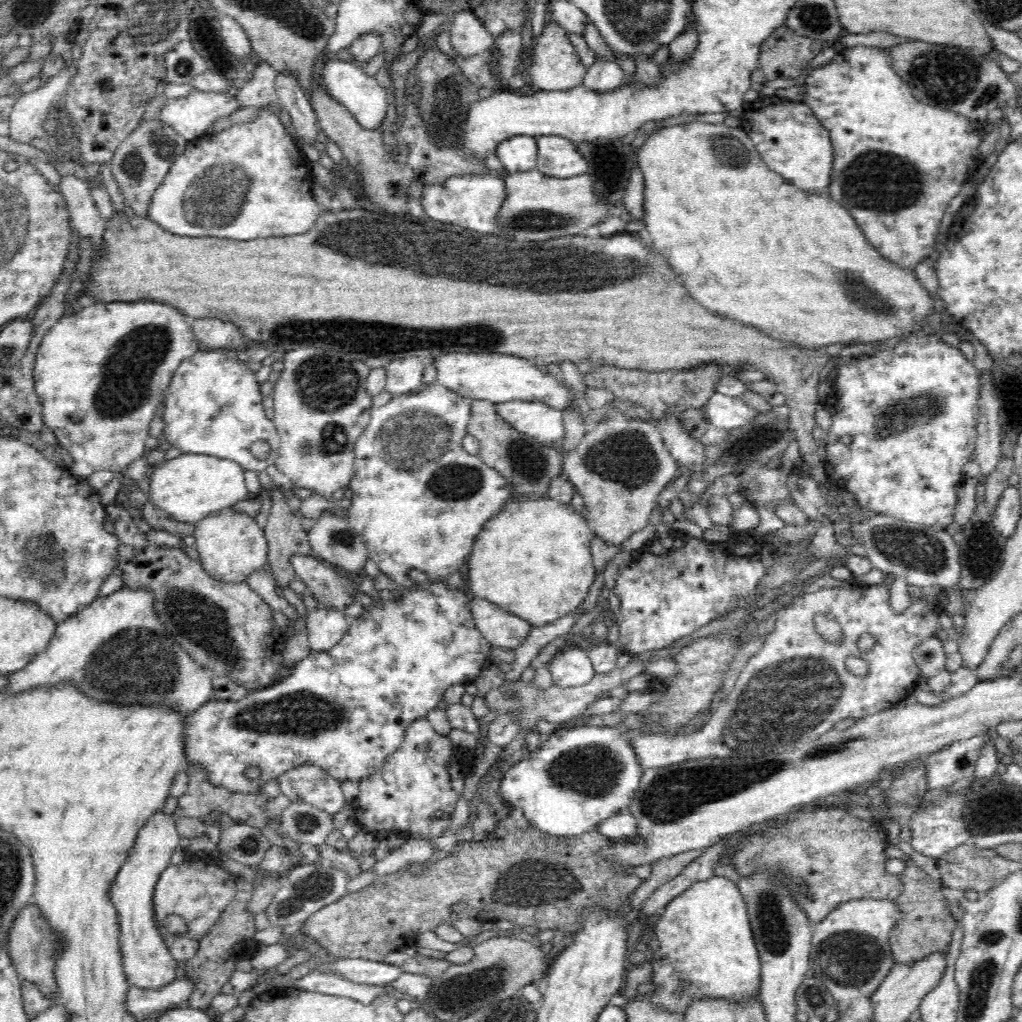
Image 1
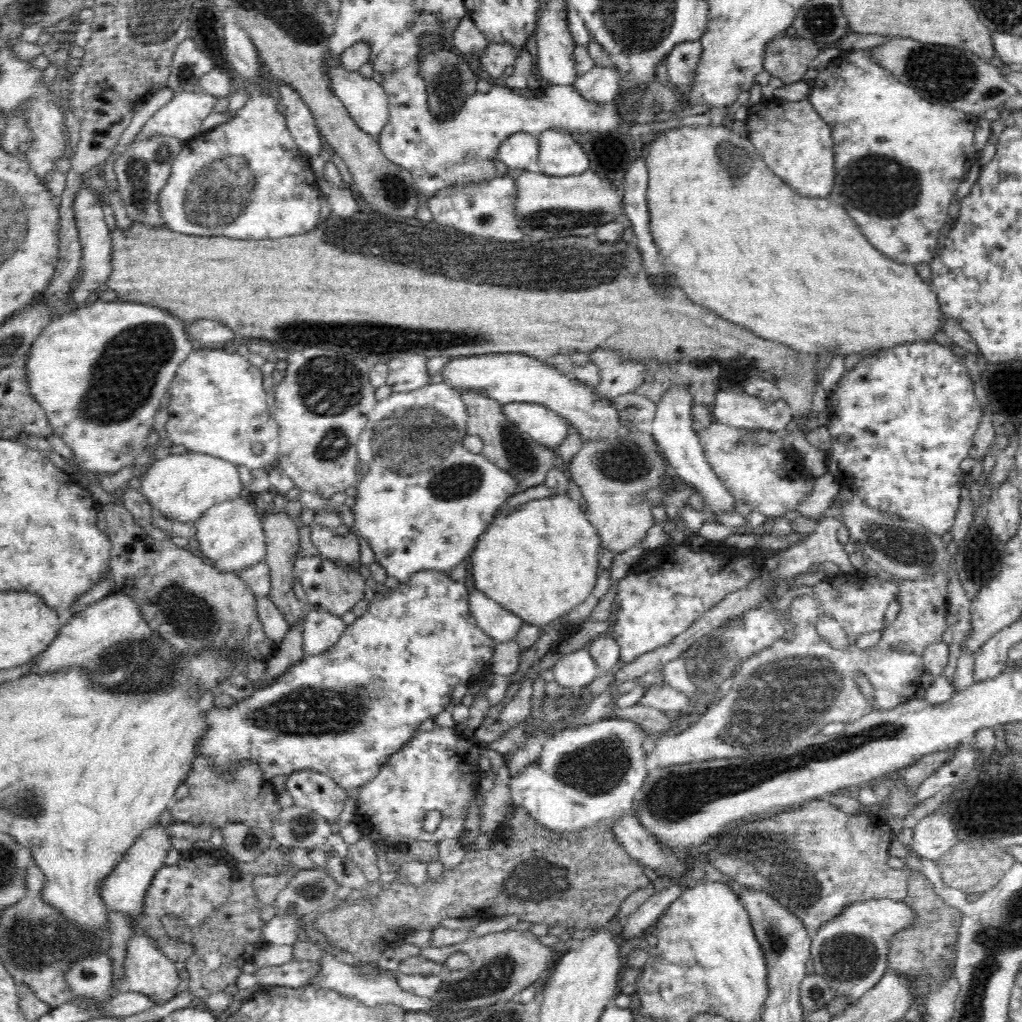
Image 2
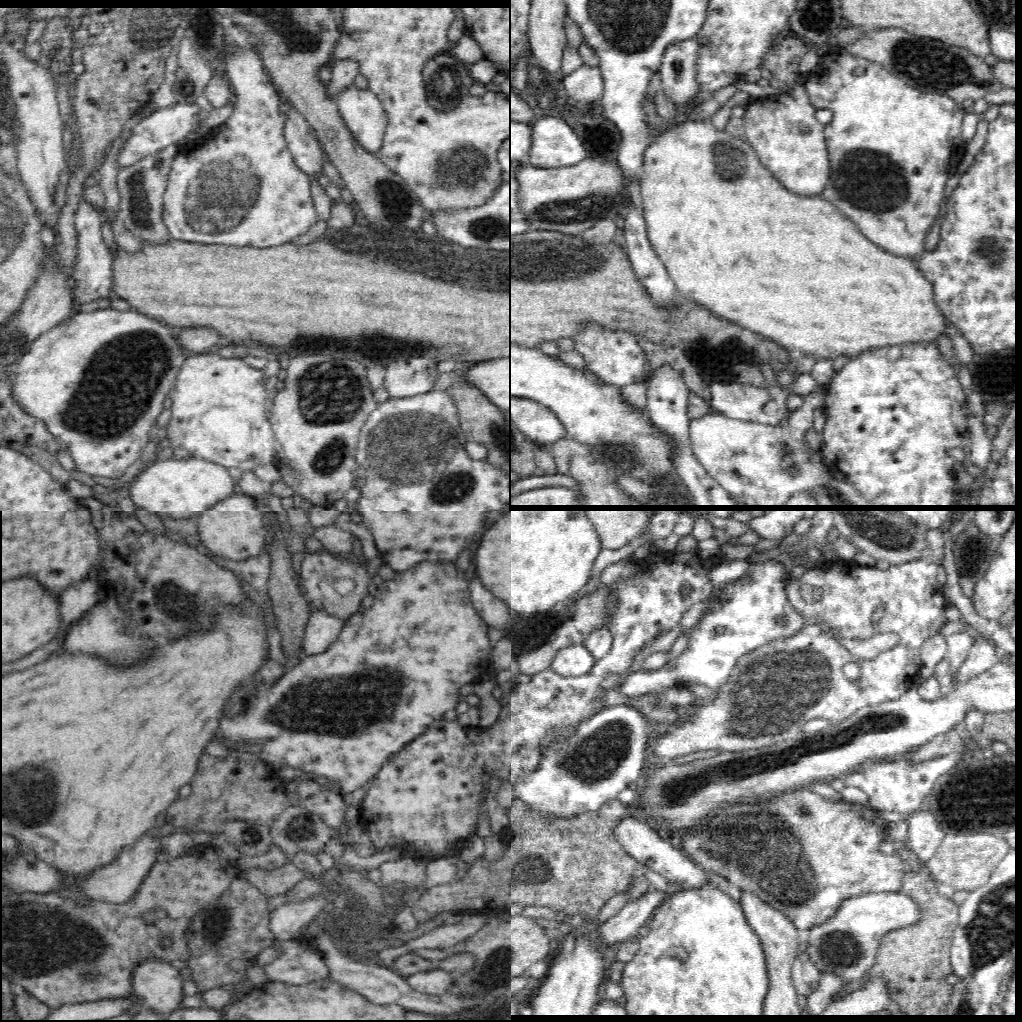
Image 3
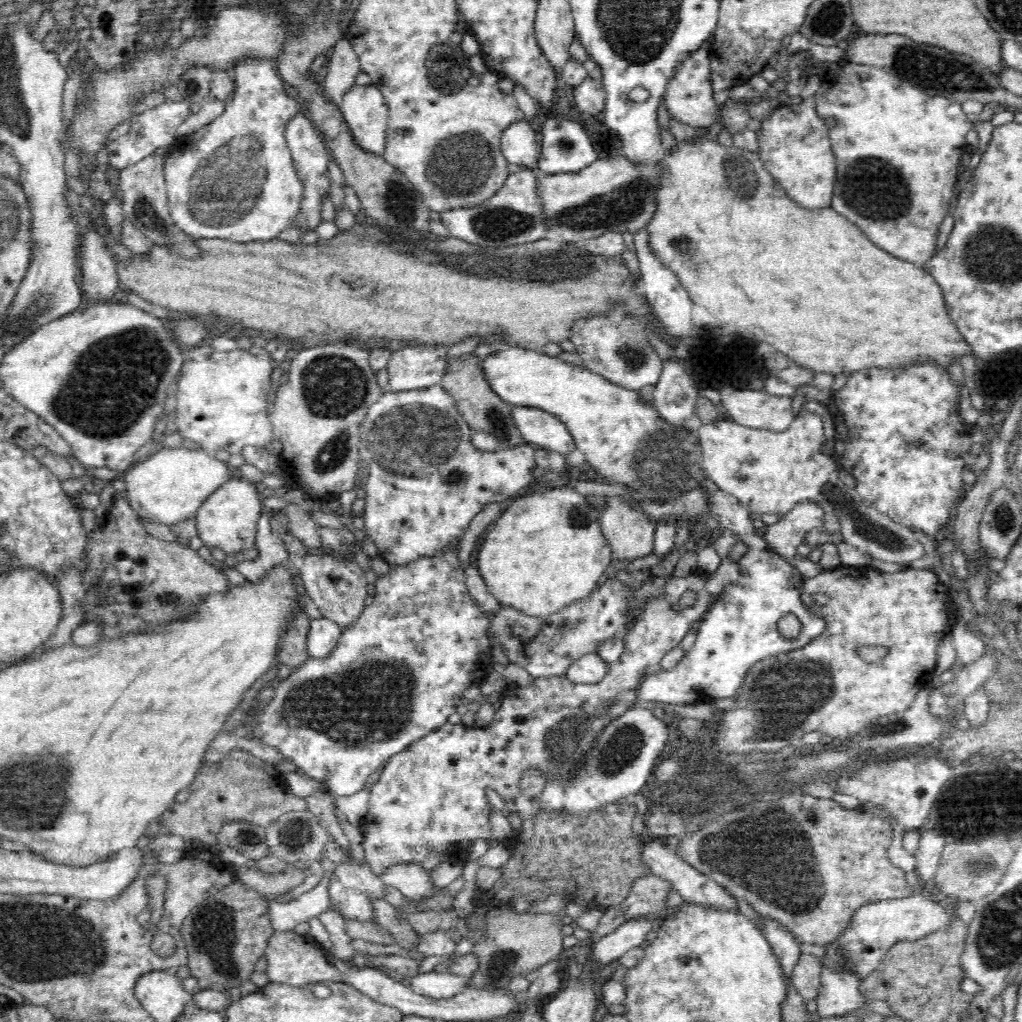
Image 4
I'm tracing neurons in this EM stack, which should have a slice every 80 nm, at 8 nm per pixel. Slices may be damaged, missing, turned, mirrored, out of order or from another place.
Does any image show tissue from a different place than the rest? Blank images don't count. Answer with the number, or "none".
none

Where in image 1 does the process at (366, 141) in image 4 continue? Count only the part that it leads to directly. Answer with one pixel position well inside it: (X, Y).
(360, 92)

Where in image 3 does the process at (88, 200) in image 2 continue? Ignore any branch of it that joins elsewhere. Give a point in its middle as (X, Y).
(94, 272)

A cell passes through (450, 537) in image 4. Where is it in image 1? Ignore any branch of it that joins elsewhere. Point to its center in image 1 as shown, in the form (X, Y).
(420, 500)

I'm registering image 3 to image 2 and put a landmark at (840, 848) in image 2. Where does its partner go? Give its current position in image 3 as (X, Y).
(833, 841)

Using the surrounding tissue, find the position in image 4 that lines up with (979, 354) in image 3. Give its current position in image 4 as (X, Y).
(987, 361)

